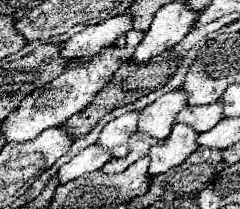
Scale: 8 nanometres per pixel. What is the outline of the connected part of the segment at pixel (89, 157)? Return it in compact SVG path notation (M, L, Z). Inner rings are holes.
M87 147L81 155L73 157L67 165L63 165L59 169L59 181L61 183L67 183L67 181L73 181L73 179L79 179L83 173L91 173L91 171L97 171L101 169L107 161L111 161L113 157L109 155L109 151L105 151L103 147Z

